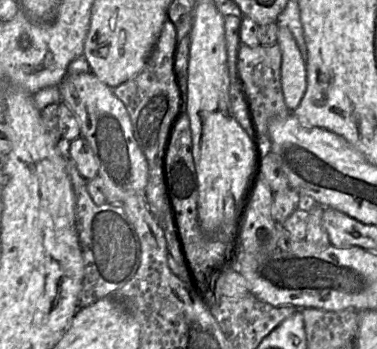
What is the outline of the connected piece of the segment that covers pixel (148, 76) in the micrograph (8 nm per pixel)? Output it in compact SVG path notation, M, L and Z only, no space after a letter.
M167 19L142 70L130 80L112 88L114 94L124 103L128 111L134 138L146 157L149 177L144 197L149 210L160 224L168 212L164 169L166 148L171 128L181 111L183 101L175 82L176 40L175 26Z

